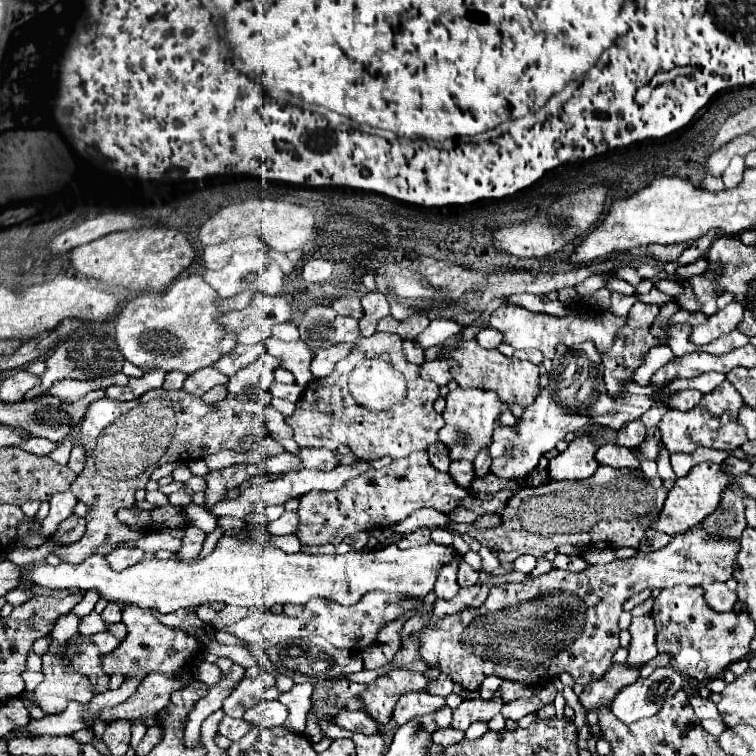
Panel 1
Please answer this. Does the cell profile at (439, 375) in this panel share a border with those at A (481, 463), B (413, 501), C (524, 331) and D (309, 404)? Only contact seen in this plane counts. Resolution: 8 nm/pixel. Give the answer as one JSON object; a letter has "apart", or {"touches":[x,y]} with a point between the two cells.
{"A":"apart","B":"apart","C":"apart","D":{"touches":[426,379]}}

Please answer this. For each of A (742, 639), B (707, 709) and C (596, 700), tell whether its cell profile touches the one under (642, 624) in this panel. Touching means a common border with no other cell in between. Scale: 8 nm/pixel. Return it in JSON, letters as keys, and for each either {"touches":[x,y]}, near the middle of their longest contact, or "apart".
{"A":{"touches":[655,632]},"B":"apart","C":{"touches":[631,664]}}

